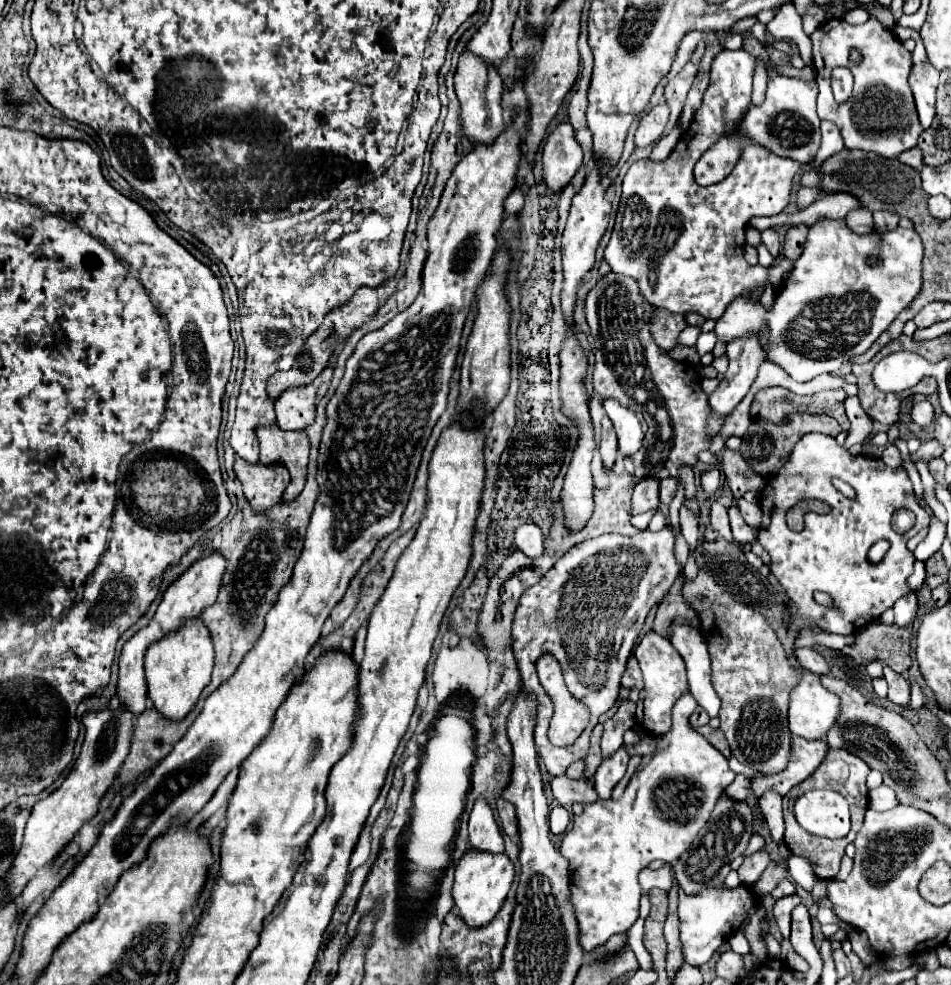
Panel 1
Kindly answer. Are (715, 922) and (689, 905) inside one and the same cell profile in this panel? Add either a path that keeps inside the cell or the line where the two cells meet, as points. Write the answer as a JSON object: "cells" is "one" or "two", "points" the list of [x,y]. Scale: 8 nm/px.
{"cells":"one","points":[[712,919]]}

